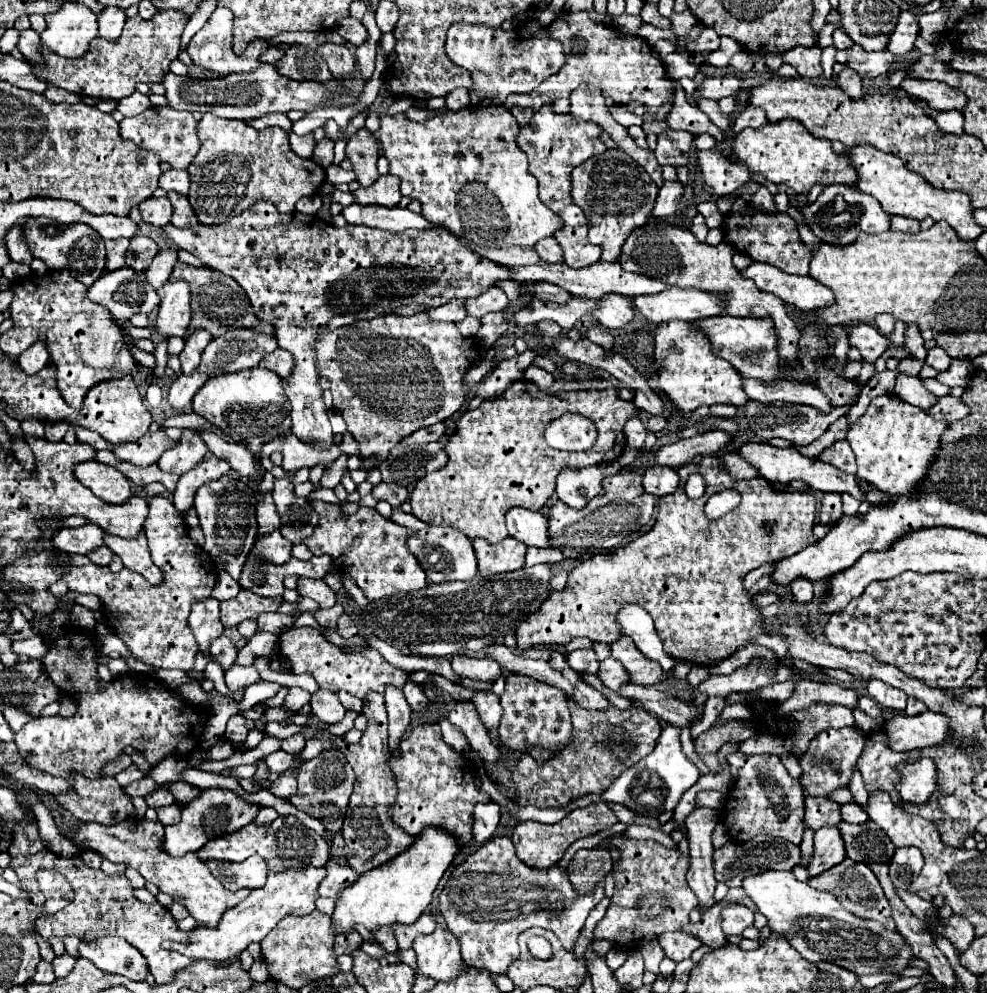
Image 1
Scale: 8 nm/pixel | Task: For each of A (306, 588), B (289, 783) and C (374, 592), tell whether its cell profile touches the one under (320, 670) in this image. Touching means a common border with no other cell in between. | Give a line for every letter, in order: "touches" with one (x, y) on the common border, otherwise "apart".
A: apart
B: apart
C: apart

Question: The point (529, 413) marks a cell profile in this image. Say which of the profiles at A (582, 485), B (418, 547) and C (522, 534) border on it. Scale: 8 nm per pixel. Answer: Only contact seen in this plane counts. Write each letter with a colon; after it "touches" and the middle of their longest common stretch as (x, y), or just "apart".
A: touches (580, 468)
B: touches (453, 527)
C: touches (514, 507)

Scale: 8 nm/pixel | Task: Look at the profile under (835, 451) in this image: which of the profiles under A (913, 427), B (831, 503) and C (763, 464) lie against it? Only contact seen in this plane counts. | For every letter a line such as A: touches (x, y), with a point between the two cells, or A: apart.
A: touches (853, 454)
B: apart
C: touches (836, 467)

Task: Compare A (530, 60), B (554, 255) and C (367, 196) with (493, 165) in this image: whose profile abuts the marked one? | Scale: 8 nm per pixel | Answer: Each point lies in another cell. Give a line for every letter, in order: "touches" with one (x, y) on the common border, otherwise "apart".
A: touches (486, 105)
B: touches (541, 240)
C: touches (399, 183)

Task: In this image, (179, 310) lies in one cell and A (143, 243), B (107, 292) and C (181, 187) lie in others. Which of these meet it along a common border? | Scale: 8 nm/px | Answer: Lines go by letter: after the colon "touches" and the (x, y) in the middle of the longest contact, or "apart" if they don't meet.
A: apart
B: touches (159, 299)
C: apart

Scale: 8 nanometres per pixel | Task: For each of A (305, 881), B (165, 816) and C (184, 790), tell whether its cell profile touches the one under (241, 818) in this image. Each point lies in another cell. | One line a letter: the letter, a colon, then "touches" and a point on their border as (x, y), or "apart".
A: apart
B: touches (178, 821)
C: touches (194, 799)

